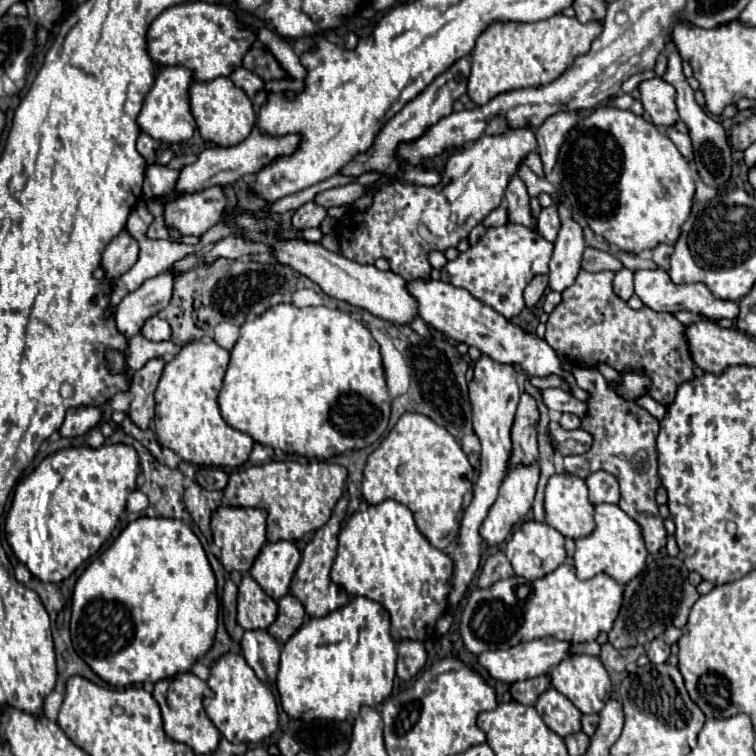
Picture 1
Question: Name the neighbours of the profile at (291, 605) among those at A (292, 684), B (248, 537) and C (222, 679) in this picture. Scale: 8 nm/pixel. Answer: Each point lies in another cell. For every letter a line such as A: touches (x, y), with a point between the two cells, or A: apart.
A: touches (294, 632)
B: apart
C: apart

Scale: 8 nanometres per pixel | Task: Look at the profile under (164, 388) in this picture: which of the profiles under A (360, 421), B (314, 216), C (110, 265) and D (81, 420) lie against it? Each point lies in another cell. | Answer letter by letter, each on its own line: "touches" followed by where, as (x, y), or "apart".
A: touches (219, 407)
B: apart
C: apart
D: apart

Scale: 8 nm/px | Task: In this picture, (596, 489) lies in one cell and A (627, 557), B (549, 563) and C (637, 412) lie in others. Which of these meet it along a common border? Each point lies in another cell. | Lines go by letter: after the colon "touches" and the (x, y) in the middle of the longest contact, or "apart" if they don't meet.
A: touches (606, 502)
B: apart
C: touches (613, 476)

